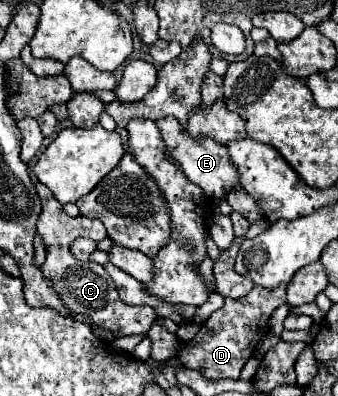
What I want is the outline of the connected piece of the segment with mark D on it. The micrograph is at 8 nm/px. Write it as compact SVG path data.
M254 287L246 297L224 299L222 309L210 315L192 341L180 343L176 359L182 367L200 371L206 379L238 379L242 367L256 351L262 335L268 333L268 319L272 311L286 303L286 287Z

